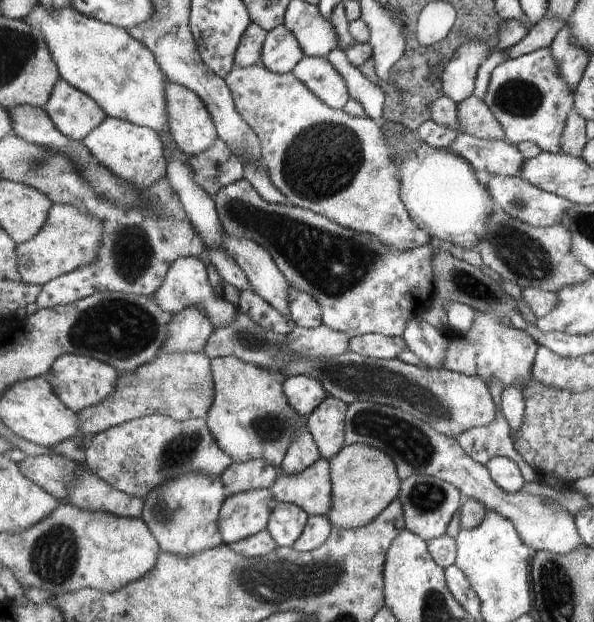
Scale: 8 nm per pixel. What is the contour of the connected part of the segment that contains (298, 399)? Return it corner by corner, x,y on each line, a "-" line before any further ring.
293,376
283,380
284,390
293,411
306,418
328,397
323,385
309,376

